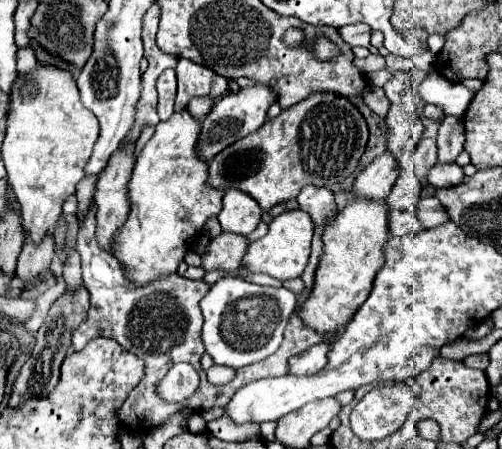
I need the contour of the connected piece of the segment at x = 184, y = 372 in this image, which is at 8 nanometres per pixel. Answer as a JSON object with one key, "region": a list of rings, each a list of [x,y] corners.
{"region":[[[177,363],[157,385],[157,395],[167,403],[183,401],[199,387],[199,375],[189,363]]]}

